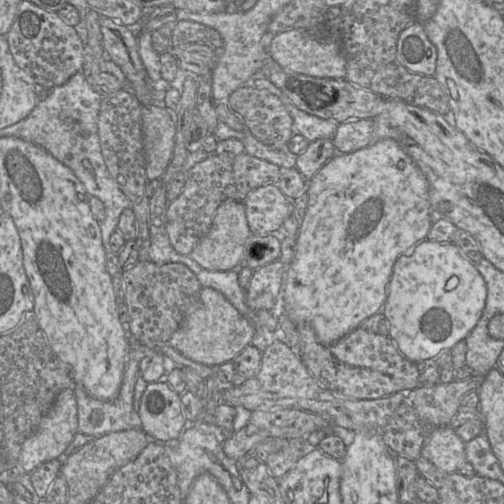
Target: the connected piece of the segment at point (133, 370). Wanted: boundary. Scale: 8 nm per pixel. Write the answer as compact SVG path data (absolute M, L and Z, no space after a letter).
M128 355L119 395L112 401L96 399L90 396L80 385L76 385L73 391L77 402L78 432L91 436L102 436L111 432L139 428L141 420L133 407L134 386L138 375L139 361Z

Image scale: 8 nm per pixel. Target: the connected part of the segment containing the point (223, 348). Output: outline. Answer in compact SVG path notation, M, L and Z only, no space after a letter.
M202 287L196 301L188 310L168 344L184 357L204 365L218 367L234 358L249 344L254 326L243 317L219 291Z

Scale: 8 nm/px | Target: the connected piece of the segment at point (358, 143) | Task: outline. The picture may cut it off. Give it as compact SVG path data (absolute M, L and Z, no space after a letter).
M372 119L352 120L338 124L332 139L337 153L348 154L374 142Z

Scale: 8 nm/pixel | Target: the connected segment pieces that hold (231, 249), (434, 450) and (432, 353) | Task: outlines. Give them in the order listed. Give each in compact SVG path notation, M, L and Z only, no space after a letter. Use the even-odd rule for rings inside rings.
M225 201L217 208L209 231L195 245L189 257L208 271L238 270L243 267L244 246L250 234L244 203Z
M441 426L427 437L421 456L446 474L458 472L466 462L465 443L451 426Z
M430 239L418 243L411 256L396 260L383 303L383 315L390 323L388 337L413 363L436 359L444 350L465 340L479 321L487 298L482 275L457 245ZM452 276L458 277L459 284L454 290L446 291L445 285Z

